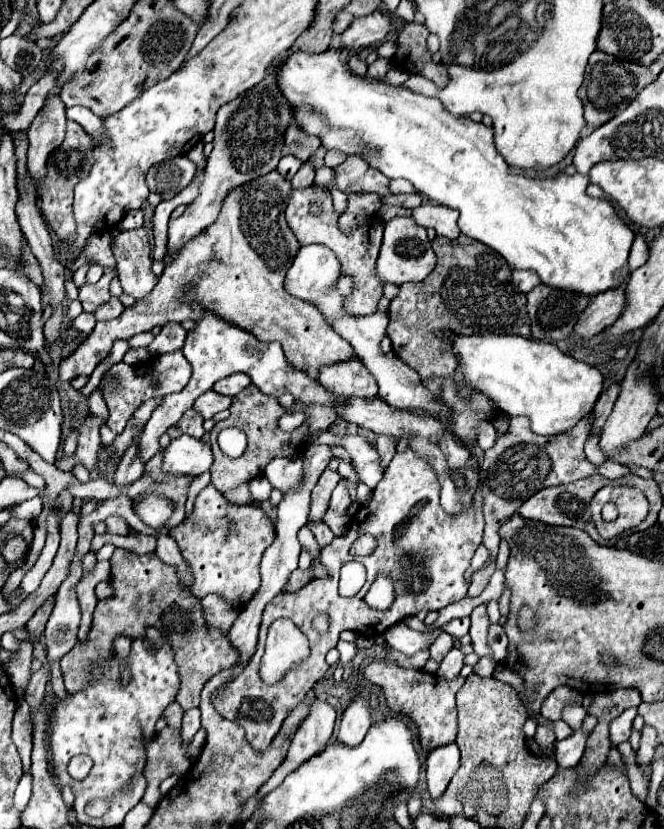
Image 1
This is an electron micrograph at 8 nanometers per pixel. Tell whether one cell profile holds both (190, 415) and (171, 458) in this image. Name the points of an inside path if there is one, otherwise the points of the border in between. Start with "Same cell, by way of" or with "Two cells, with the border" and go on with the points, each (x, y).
Two cells, with the border (171, 439), (180, 438), (180, 436), (183, 435), (188, 435), (198, 440), (202, 439)

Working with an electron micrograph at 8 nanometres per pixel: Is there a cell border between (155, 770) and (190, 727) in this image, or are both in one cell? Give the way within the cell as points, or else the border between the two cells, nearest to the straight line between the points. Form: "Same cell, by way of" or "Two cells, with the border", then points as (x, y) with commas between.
Two cells, with the border (180, 732), (183, 740), (182, 750), (184, 753), (184, 758), (190, 760)

